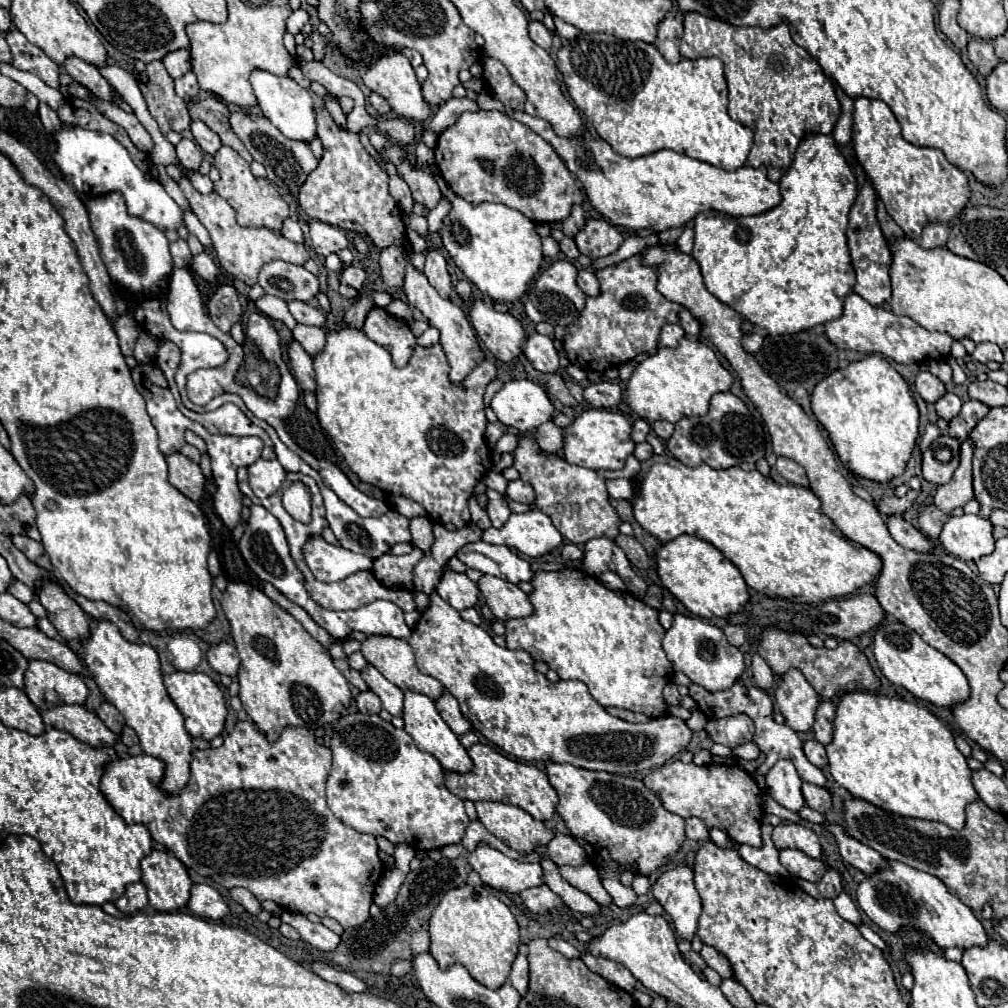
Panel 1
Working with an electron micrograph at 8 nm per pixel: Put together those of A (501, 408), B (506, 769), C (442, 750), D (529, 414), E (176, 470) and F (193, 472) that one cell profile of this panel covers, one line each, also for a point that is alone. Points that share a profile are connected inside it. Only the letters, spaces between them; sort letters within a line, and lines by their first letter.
A D
B
C
E F

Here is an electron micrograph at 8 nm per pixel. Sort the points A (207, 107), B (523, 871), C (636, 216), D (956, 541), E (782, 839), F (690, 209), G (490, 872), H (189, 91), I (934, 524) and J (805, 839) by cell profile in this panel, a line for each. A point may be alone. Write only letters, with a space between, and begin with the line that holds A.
A
B G
C F
D
E J
H
I

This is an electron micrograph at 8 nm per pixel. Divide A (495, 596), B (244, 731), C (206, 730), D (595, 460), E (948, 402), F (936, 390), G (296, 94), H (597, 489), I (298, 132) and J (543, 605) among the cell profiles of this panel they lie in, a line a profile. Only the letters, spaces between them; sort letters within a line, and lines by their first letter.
A
B
C
D
E
F
G I
H
J

